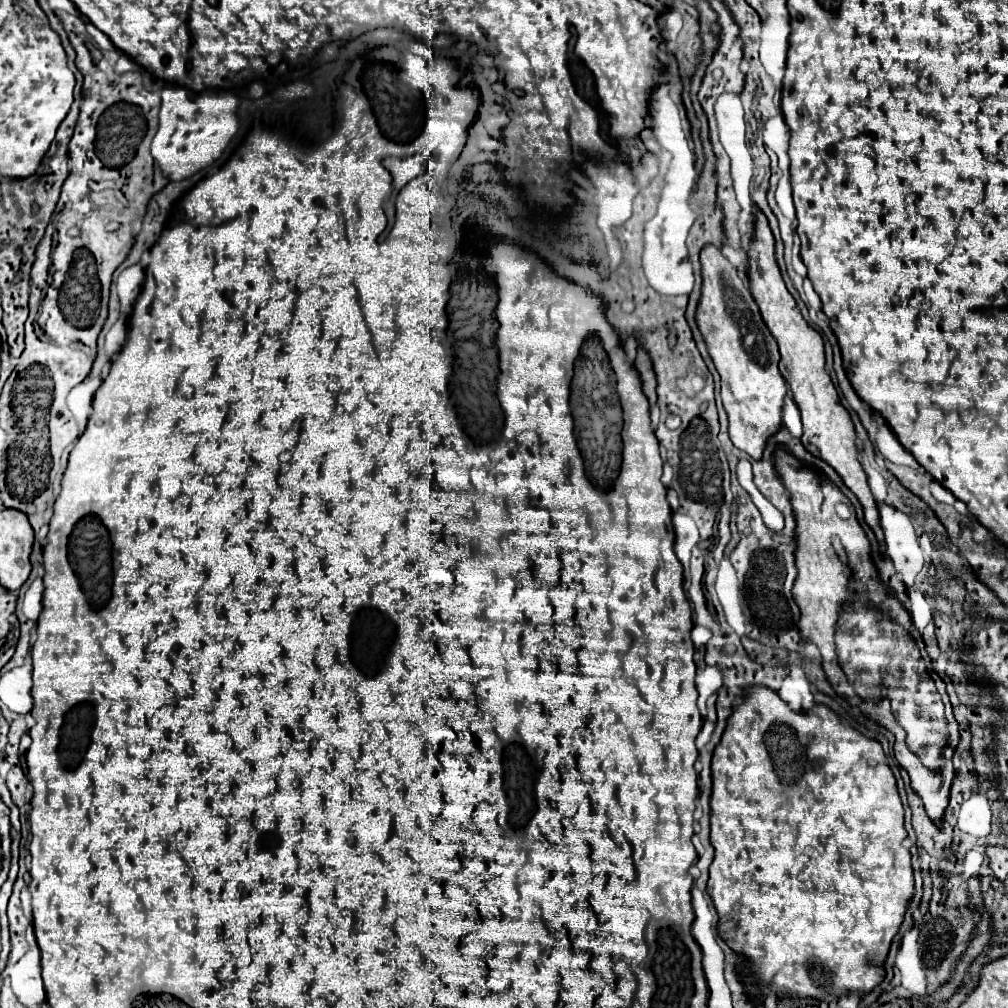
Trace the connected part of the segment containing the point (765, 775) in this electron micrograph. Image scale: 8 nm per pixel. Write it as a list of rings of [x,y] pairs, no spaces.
[[[752,684],[752,688],[748,686],[744,690],[744,696],[740,698],[740,704],[736,704],[734,708],[734,714],[728,718],[728,724],[726,724],[726,730],[722,734],[722,740],[720,744],[716,746],[714,754],[712,754],[712,796],[710,796],[710,842],[716,850],[716,856],[714,856],[714,862],[710,866],[710,880],[708,880],[708,886],[710,886],[710,896],[714,900],[714,906],[716,906],[716,912],[720,916],[718,920],[718,934],[722,936],[722,940],[728,942],[728,946],[732,950],[736,950],[738,954],[746,956],[750,960],[750,976],[744,978],[744,984],[746,984],[746,994],[754,996],[754,994],[760,994],[758,992],[758,986],[762,984],[756,984],[756,980],[768,984],[774,988],[776,996],[782,998],[782,996],[804,996],[804,998],[818,998],[818,1000],[828,1000],[828,998],[838,998],[840,994],[844,992],[870,992],[882,978],[884,978],[884,970],[882,970],[882,964],[886,960],[886,954],[888,954],[888,948],[890,948],[890,942],[894,938],[894,934],[898,932],[900,924],[902,924],[902,916],[906,912],[906,906],[908,906],[908,900],[912,898],[914,894],[914,878],[912,878],[912,866],[910,866],[910,852],[908,848],[902,846],[906,838],[906,830],[904,830],[904,810],[902,810],[902,802],[900,802],[900,796],[898,796],[898,788],[896,788],[896,778],[890,770],[890,766],[884,762],[884,750],[880,746],[878,740],[872,740],[872,738],[866,738],[862,732],[858,732],[856,728],[844,724],[844,720],[828,706],[824,704],[814,704],[814,708],[806,710],[806,712],[796,712],[792,710],[780,696],[778,692],[762,686],[762,684]]]

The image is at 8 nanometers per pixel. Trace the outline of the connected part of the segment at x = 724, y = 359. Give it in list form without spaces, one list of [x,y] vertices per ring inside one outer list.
[[[706,244],[700,252],[700,262],[702,294],[696,308],[696,324],[722,378],[722,402],[730,420],[730,440],[736,448],[760,460],[766,438],[782,424],[782,402],[788,392],[786,380],[778,370],[780,352],[744,278],[722,250]]]

